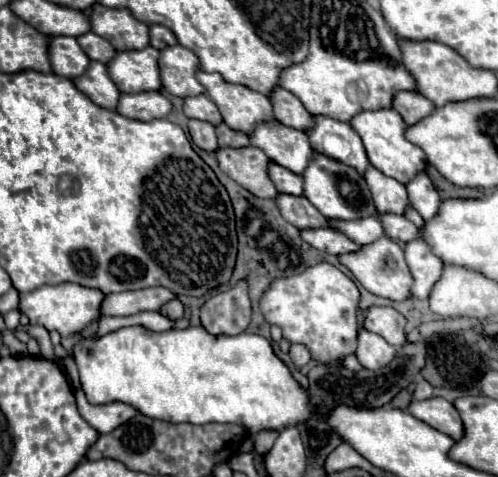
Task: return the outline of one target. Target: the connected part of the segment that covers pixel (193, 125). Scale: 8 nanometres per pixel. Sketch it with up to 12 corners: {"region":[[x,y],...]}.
{"region":[[189,119],[195,145],[209,153],[219,147],[215,127]]}

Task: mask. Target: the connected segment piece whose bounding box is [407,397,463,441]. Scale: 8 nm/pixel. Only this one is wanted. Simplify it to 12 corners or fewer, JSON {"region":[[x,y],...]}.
{"region":[[447,399],[411,401],[407,411],[433,429],[463,437],[459,411]]}

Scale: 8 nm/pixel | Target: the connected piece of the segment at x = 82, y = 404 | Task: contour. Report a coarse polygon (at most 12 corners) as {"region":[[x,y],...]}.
{"region":[[75,393],[81,417],[99,433],[111,433],[137,411],[127,403],[91,405]]}

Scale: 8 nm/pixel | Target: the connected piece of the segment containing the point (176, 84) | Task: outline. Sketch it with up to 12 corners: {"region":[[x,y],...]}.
{"region":[[183,45],[159,55],[163,89],[181,99],[205,93],[197,55]]}

